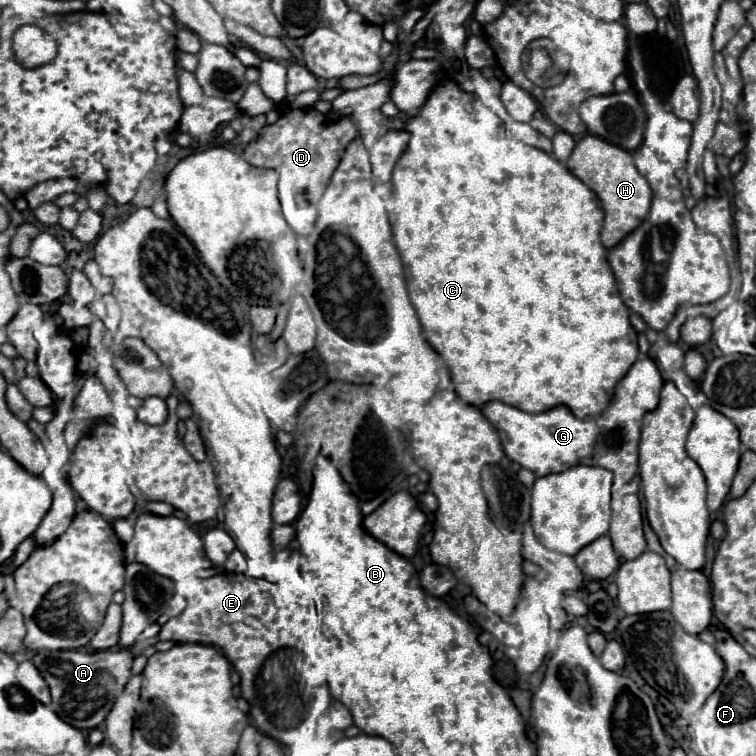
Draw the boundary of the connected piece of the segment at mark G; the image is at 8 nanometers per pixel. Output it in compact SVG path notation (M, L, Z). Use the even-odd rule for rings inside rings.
M638 359L618 381L610 405L596 419L578 419L566 405L556 405L542 413L526 413L502 401L488 401L480 407L482 415L496 427L504 453L536 477L562 473L574 465L598 465L630 481L638 473L640 425L646 411L654 409L660 399L662 375L650 359Z

